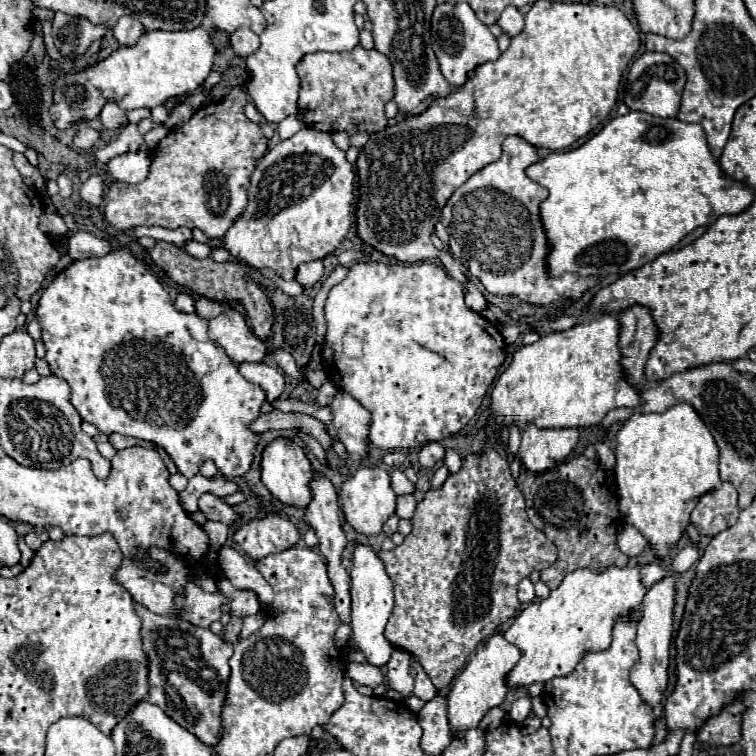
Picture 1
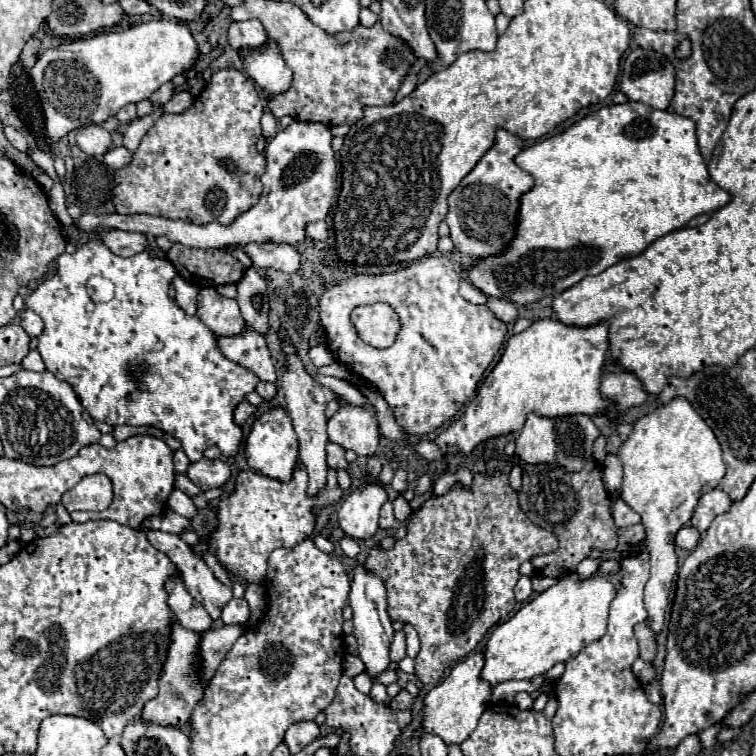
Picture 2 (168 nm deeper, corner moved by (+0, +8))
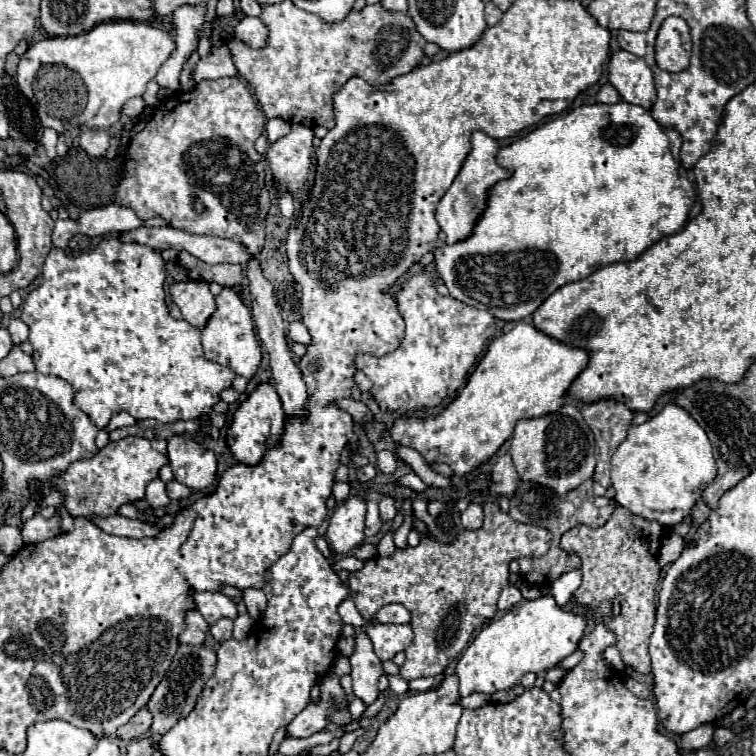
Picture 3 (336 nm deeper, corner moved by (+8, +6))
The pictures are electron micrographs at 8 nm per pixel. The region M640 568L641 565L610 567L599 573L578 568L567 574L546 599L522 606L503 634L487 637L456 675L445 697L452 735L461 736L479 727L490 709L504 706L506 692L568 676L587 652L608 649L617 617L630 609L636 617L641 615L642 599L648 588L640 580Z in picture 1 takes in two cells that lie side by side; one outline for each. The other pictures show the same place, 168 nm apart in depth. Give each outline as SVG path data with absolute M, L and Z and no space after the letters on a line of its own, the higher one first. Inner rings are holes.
M641 565L610 567L599 573L578 568L567 574L546 599L522 606L508 624L510 628L503 632L504 639L520 652L520 660L506 674L509 689L513 691L516 687L568 676L587 652L608 649L617 617L630 609L635 611L636 617L641 615L642 599L648 588L640 580L640 568Z
M493 633L487 637L469 657L465 667L451 683L452 688L446 696L448 725L452 735L464 735L464 732L479 727L480 721L490 709L504 706L506 692L511 690L506 684L506 674L520 660L520 652L514 644L504 639L502 633Z

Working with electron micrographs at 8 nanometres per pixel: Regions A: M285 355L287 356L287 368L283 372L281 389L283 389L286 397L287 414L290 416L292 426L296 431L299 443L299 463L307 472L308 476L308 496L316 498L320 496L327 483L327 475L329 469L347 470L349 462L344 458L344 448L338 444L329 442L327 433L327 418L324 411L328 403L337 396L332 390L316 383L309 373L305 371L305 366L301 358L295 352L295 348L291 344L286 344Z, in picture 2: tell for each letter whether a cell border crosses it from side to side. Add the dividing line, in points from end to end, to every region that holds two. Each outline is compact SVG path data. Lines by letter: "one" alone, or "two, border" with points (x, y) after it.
A: two, border (328, 440), (325, 452), (329, 468)

